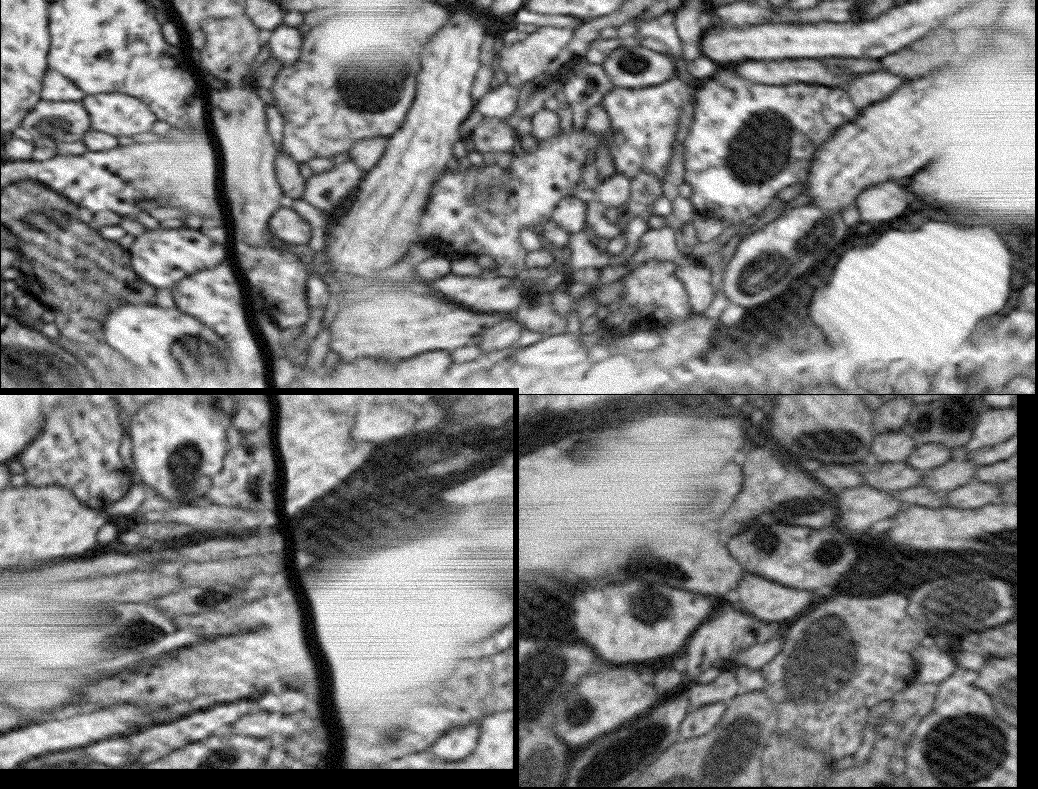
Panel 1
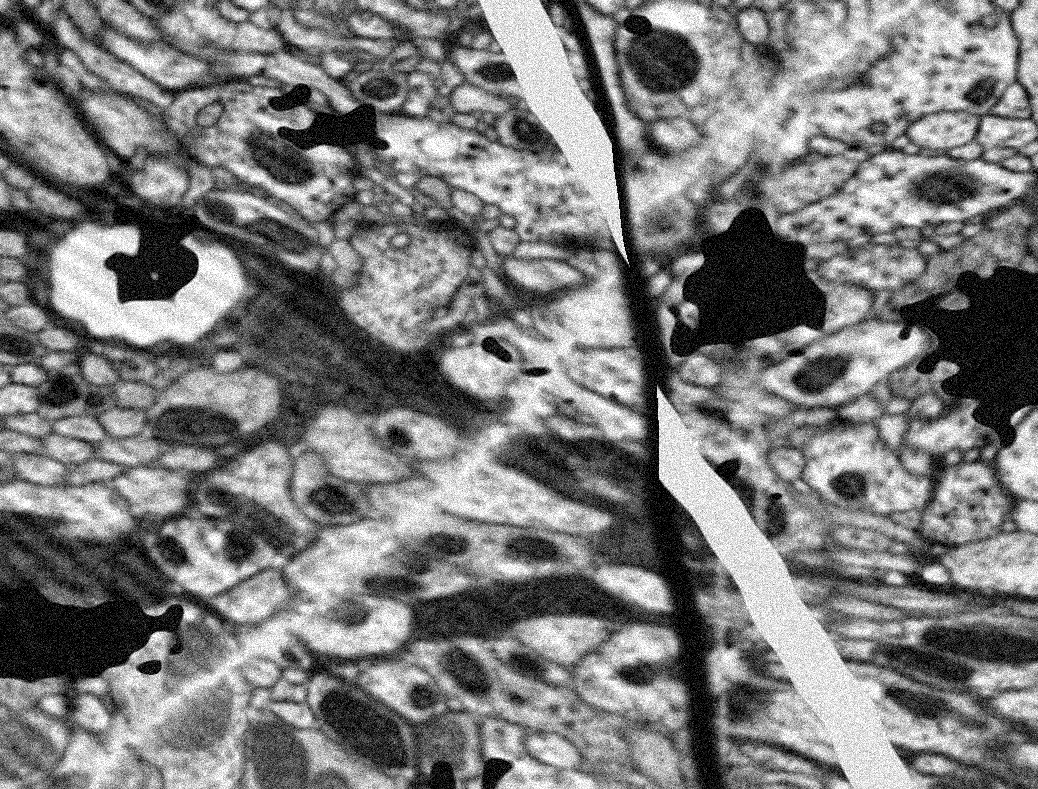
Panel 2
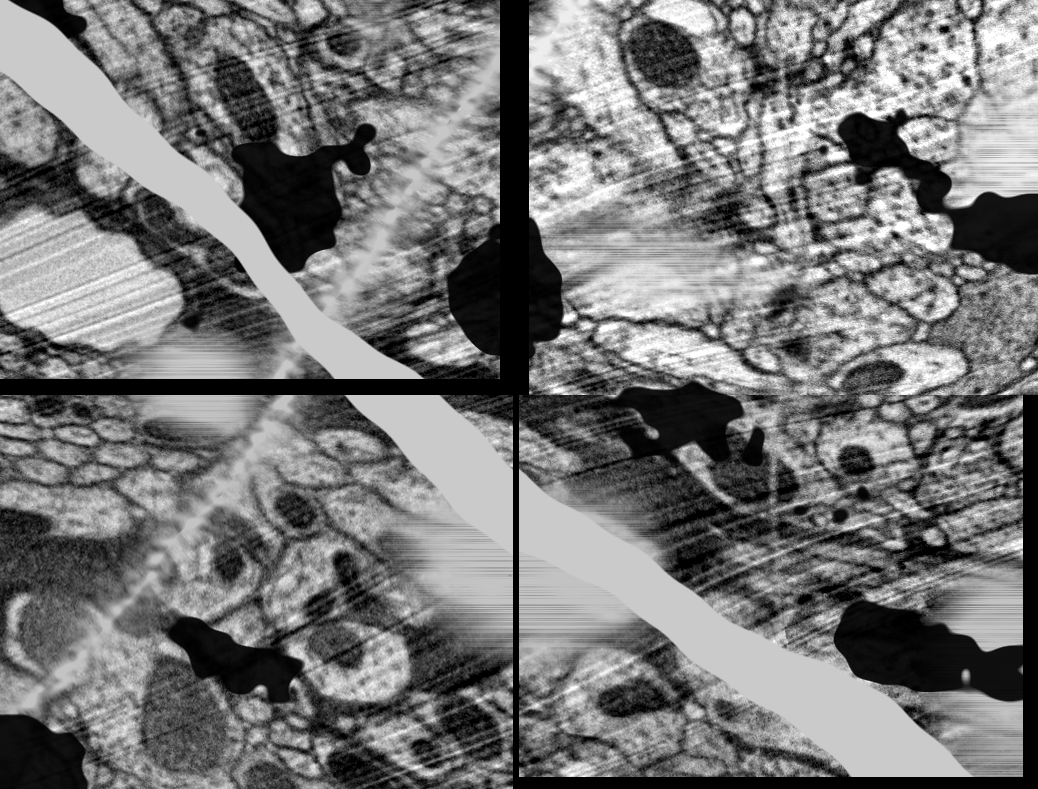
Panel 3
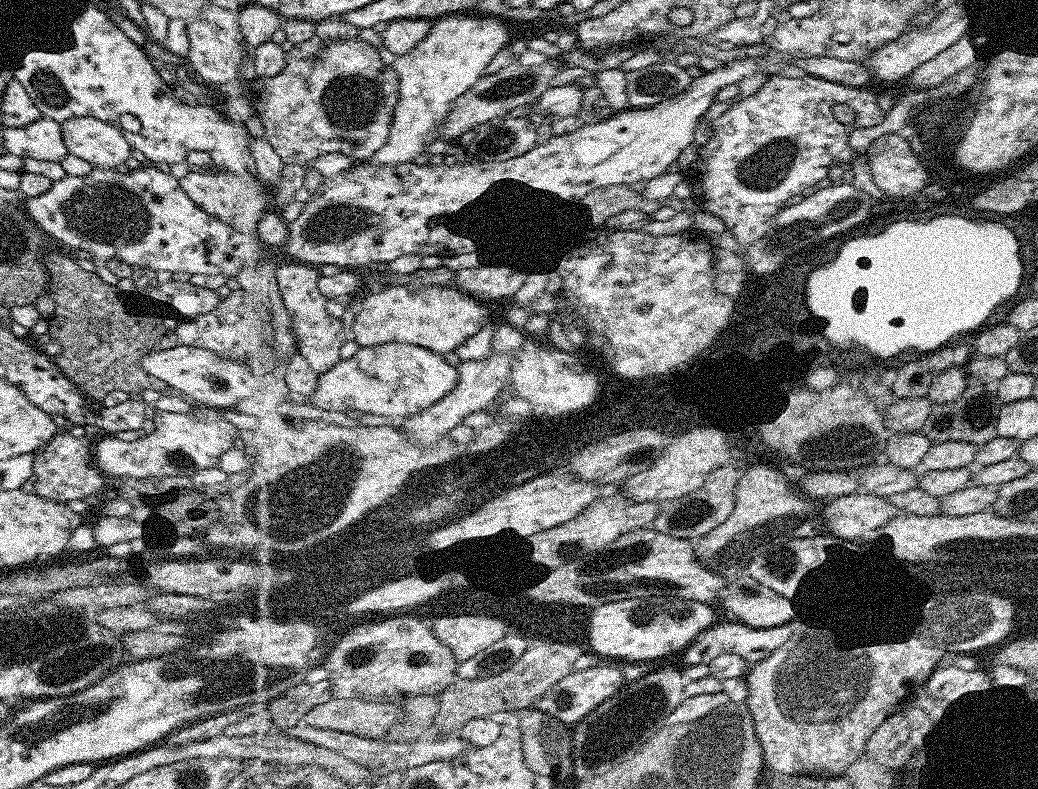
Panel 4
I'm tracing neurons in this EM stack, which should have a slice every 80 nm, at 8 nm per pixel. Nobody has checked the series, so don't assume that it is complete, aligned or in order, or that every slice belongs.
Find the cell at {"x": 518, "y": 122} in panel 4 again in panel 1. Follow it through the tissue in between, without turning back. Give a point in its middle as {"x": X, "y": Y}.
{"x": 492, "y": 135}

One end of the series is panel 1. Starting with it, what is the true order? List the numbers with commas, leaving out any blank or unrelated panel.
1, 3, 2, 4

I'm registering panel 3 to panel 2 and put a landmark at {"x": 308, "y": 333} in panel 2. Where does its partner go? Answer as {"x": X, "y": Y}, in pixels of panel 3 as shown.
{"x": 258, "y": 351}

